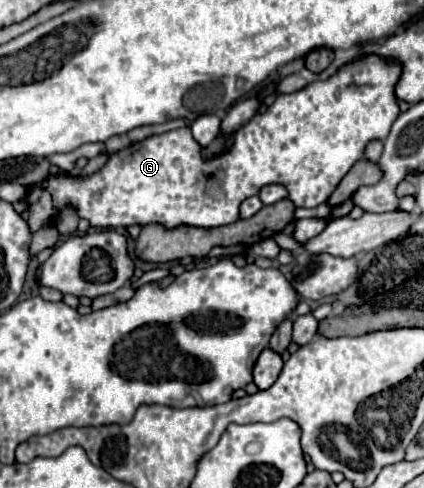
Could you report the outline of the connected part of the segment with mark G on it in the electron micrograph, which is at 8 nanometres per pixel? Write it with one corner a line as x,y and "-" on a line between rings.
374,53
362,55
362,57
358,57
358,59
354,59
354,61
346,63
346,65
342,65
342,67
340,67
336,73
332,73
330,77
316,79
316,81
308,83
304,89
300,89
300,91
296,91
296,93
278,95
276,101
274,101
264,113
256,113
254,119
250,119
250,123
246,123
242,129
238,129
238,133
236,133
236,137
234,137
232,149
230,149
228,153
220,155
220,157
214,157
214,159
210,159
210,161
204,161
204,159
200,157
200,149
202,149
202,147
194,141
194,137
192,137
192,133
190,133
190,127
182,127
182,129
174,129
174,131
168,131
168,133
162,133
162,135
154,135
154,137
150,137
150,139
144,139
142,143
132,143
130,147
126,147
126,149
114,153
114,155
110,157
110,163
106,163
106,167
102,167
98,173
94,173
94,175
90,175
90,177
50,175
50,177
44,179
42,183
30,187
30,191
28,191
28,195
26,195
26,205
28,205
28,209
26,209
26,213
22,213
22,217
28,221
30,229
36,231
36,229
40,229
42,225
50,223
52,219
56,221
56,211
60,211
64,205
74,205
80,217
86,217
86,219
90,221
90,225
102,227
102,229
106,229
106,227
130,227
130,225
136,225
136,223
140,223
140,225
162,223
162,225
166,225
166,227
178,227
178,225
182,225
182,223
194,225
194,227
220,227
220,225
238,221
238,217
240,217
240,215
238,215
238,205
240,205
246,197
258,195
260,187
270,185
270,183
284,183
284,187
286,187
286,191
288,191
288,199
290,199
296,207
316,207
316,205
322,205
322,203
328,201
328,197
332,195
334,187
342,181
342,177
350,171
350,167
352,167
358,159
362,159
366,145
368,145
372,139
386,139
386,137
388,137
394,119
400,115
398,97
396,97
396,93
394,93
394,87
396,87
400,75
402,75
402,65
400,65
398,61
386,59
386,57
380,57
380,55
374,55

